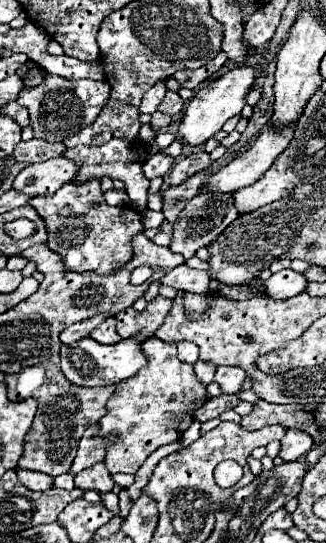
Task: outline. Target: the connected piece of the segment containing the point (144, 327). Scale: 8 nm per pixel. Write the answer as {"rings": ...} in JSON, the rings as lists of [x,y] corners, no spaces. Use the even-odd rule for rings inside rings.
{"rings":[[[157,296],[153,302],[147,304],[145,312],[135,312],[133,308],[119,312],[115,316],[117,332],[121,334],[122,339],[140,334],[141,340],[146,340],[147,336],[153,336],[153,332],[161,326],[161,320],[171,310],[171,304],[171,300]]]}

